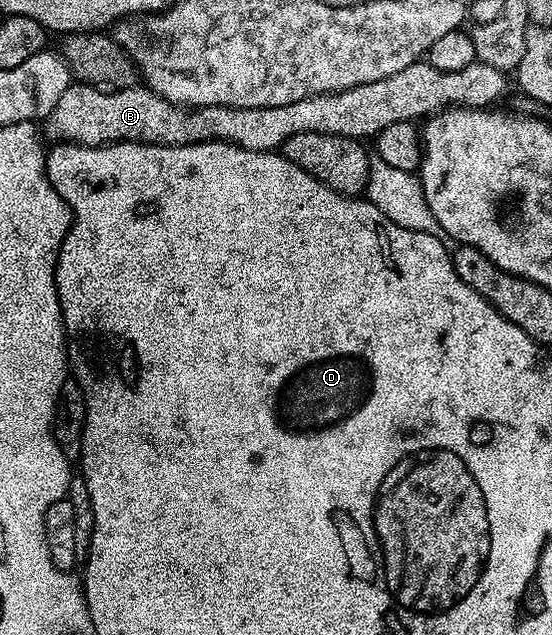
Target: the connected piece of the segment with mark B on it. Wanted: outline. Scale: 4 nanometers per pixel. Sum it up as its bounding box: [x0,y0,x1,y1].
[46,61,509,151]

